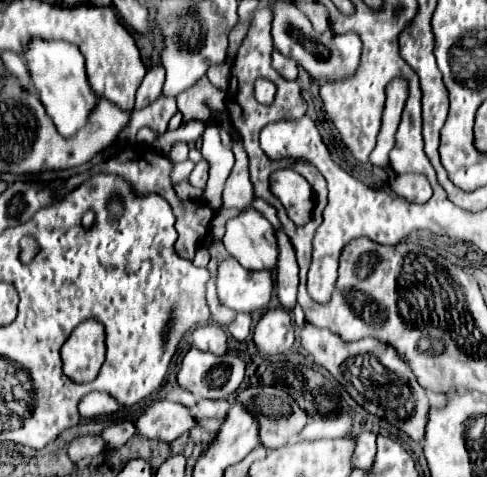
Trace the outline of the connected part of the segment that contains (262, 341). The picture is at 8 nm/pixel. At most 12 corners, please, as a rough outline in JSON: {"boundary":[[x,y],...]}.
{"boundary":[[269,308],[255,326],[261,354],[283,354],[293,344],[291,314]]}

